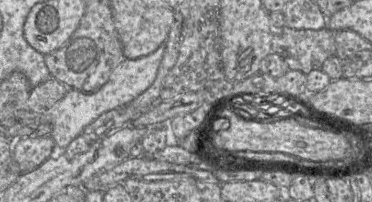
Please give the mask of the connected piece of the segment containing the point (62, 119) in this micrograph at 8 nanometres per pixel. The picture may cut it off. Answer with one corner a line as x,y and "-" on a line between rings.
166,42
147,56
134,60
125,58
111,74
109,80
96,92
85,93
68,87
69,91
67,94
51,109
47,112
40,112
48,113
50,116
50,121
53,125
51,137
56,144
66,148
75,137
82,133
88,124
101,114
123,107
144,93
155,81
165,50

